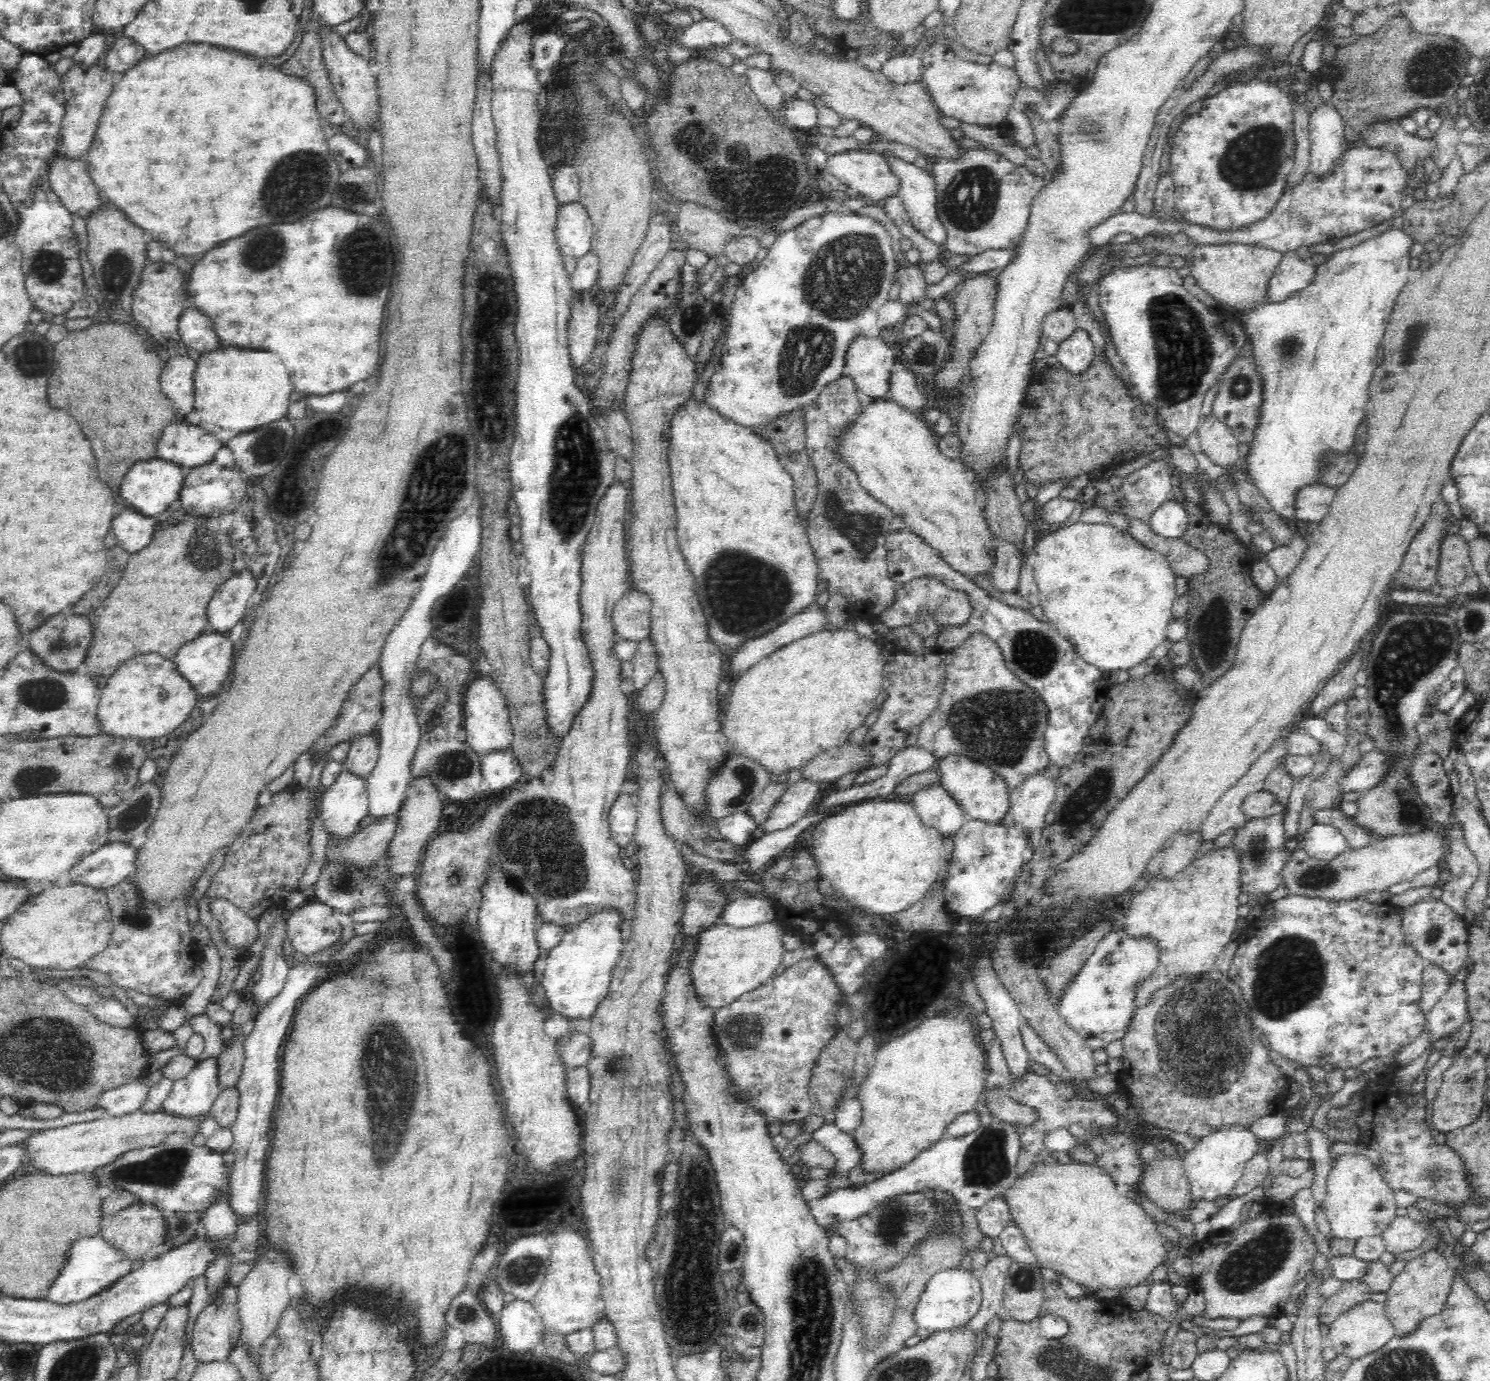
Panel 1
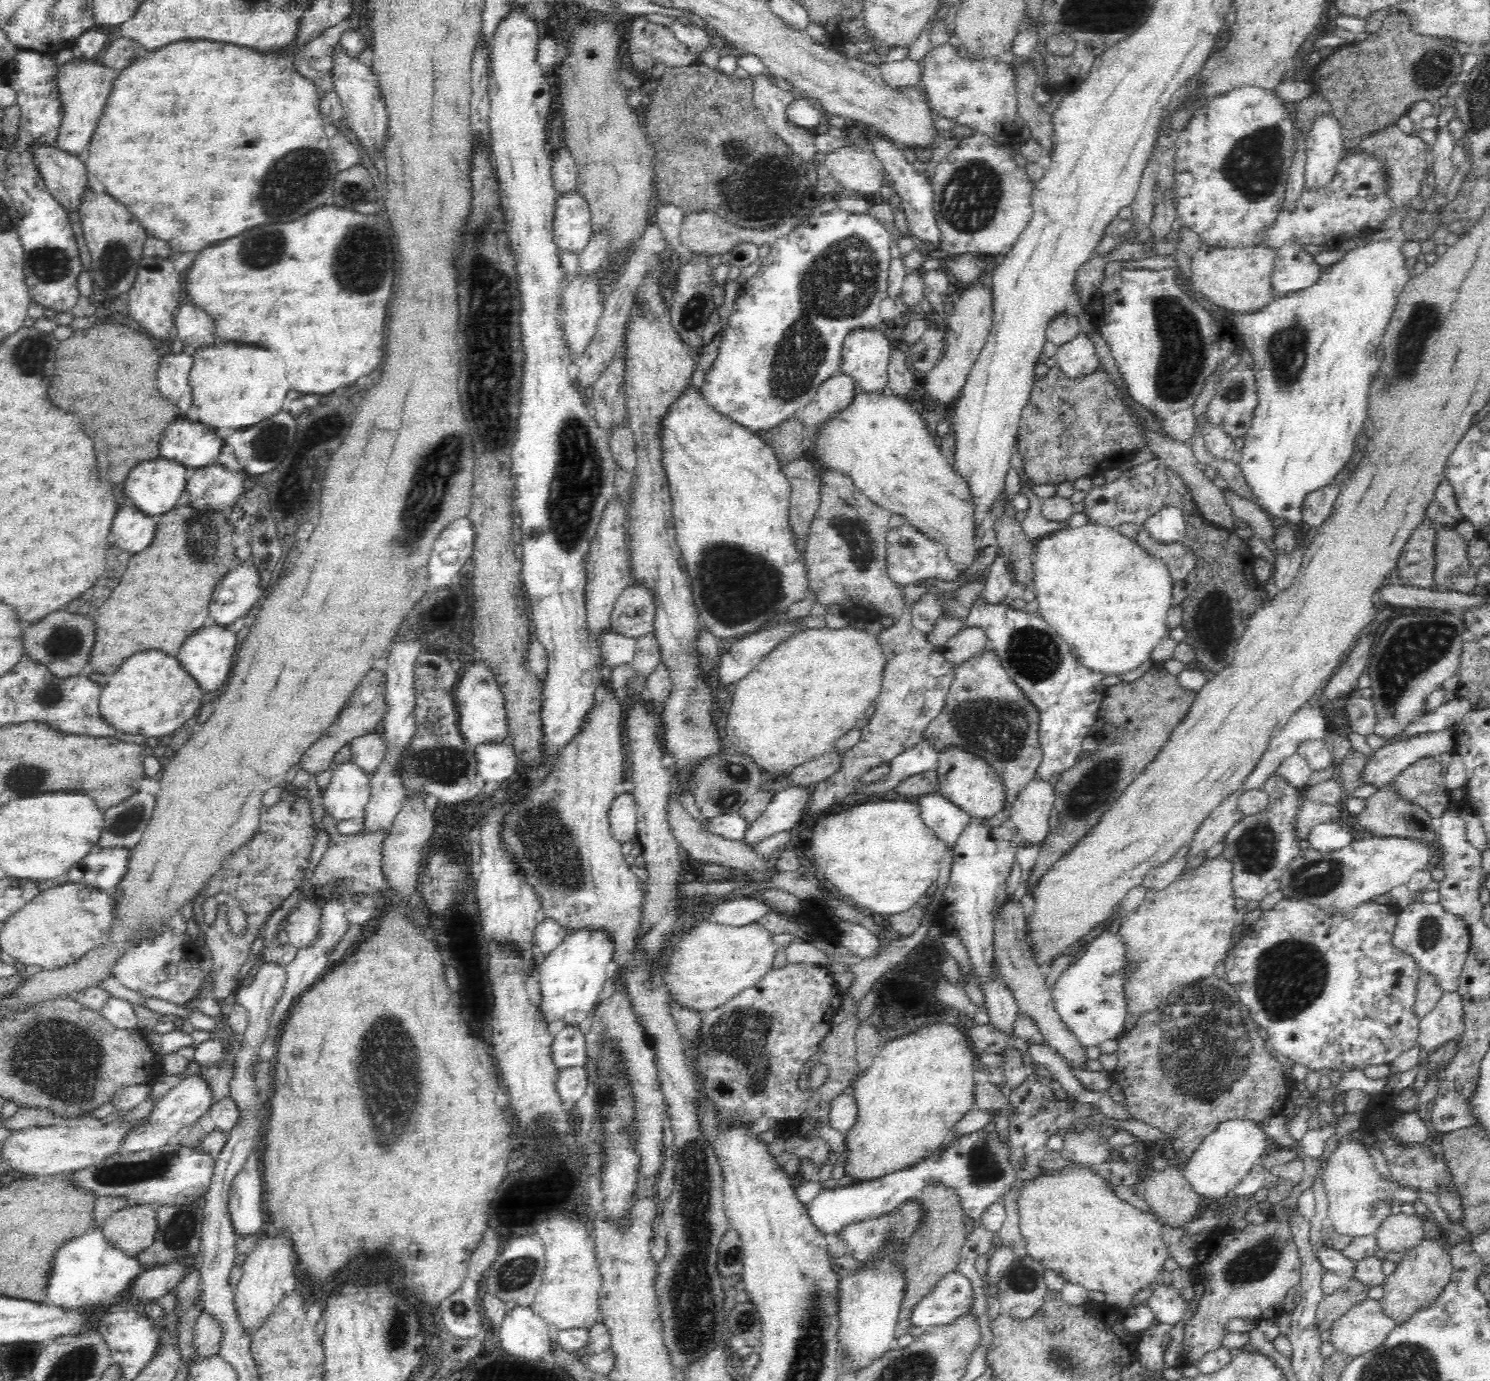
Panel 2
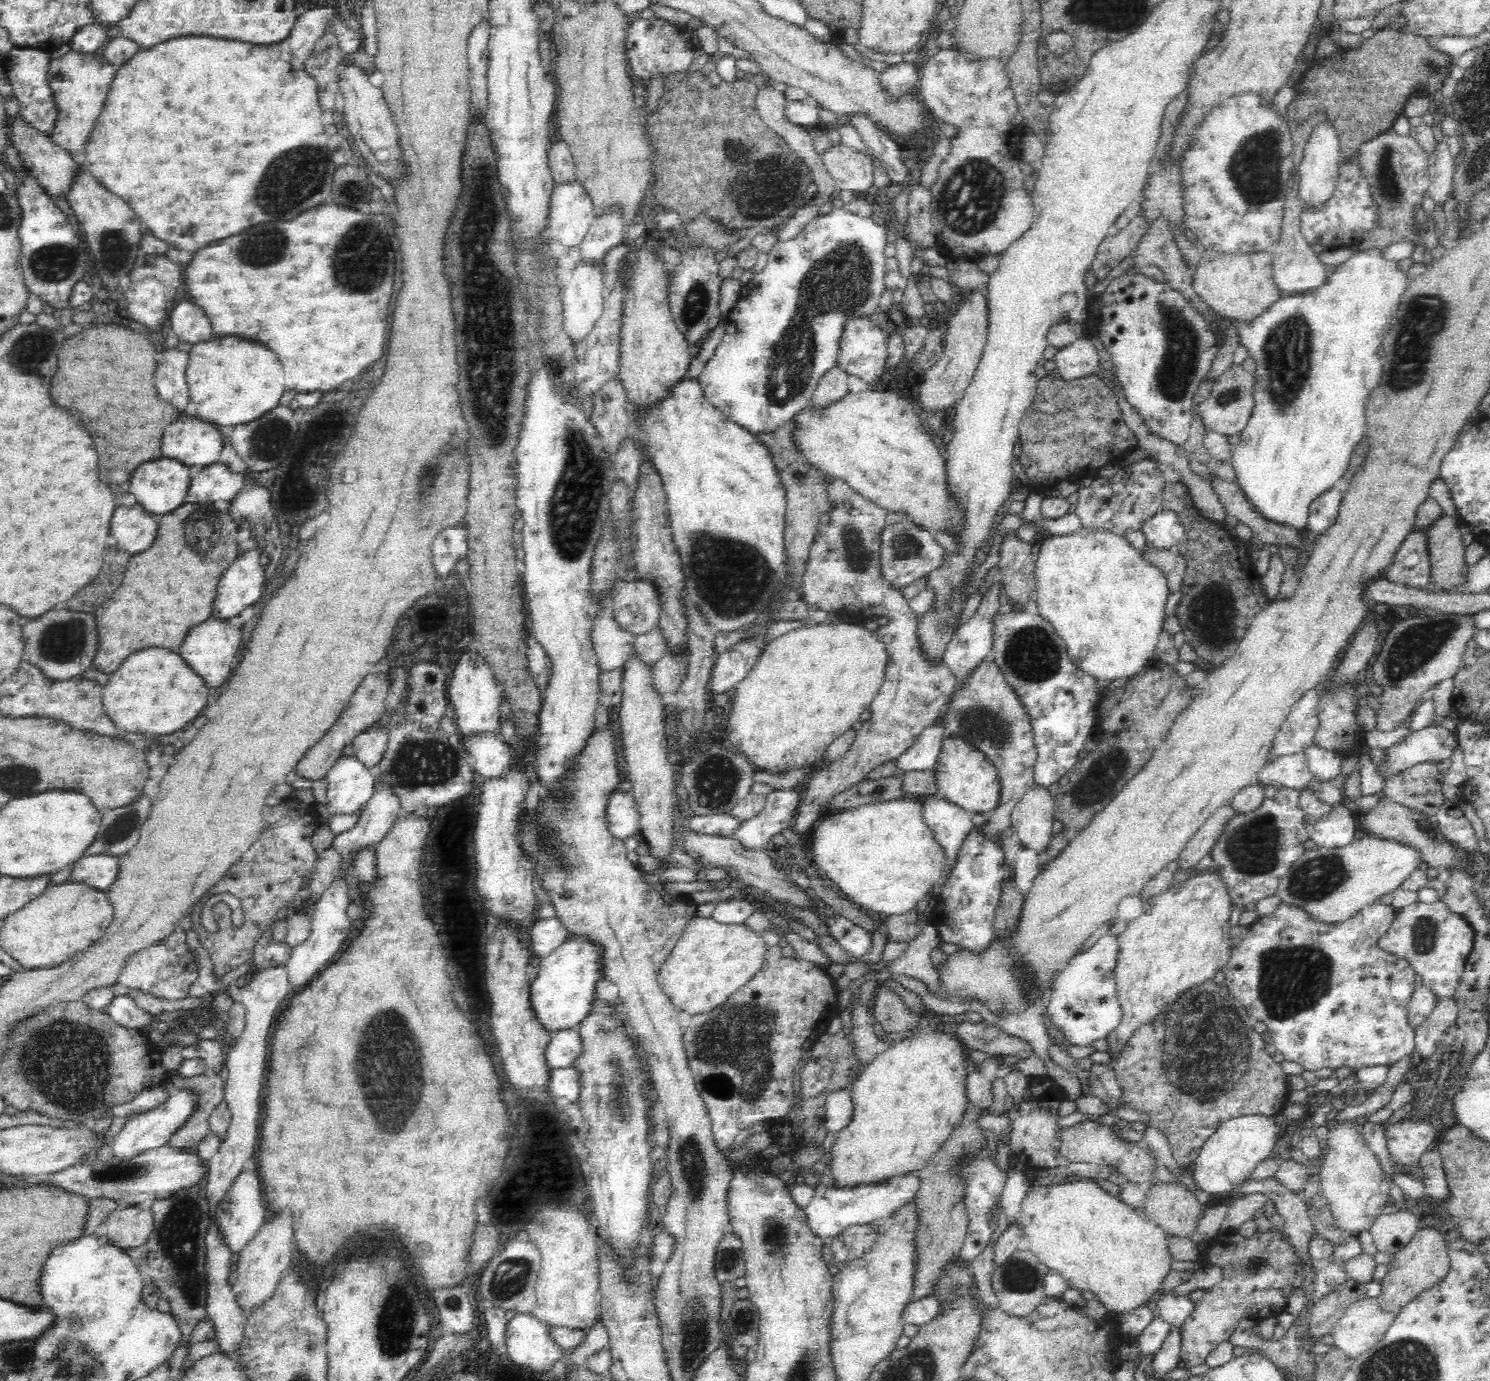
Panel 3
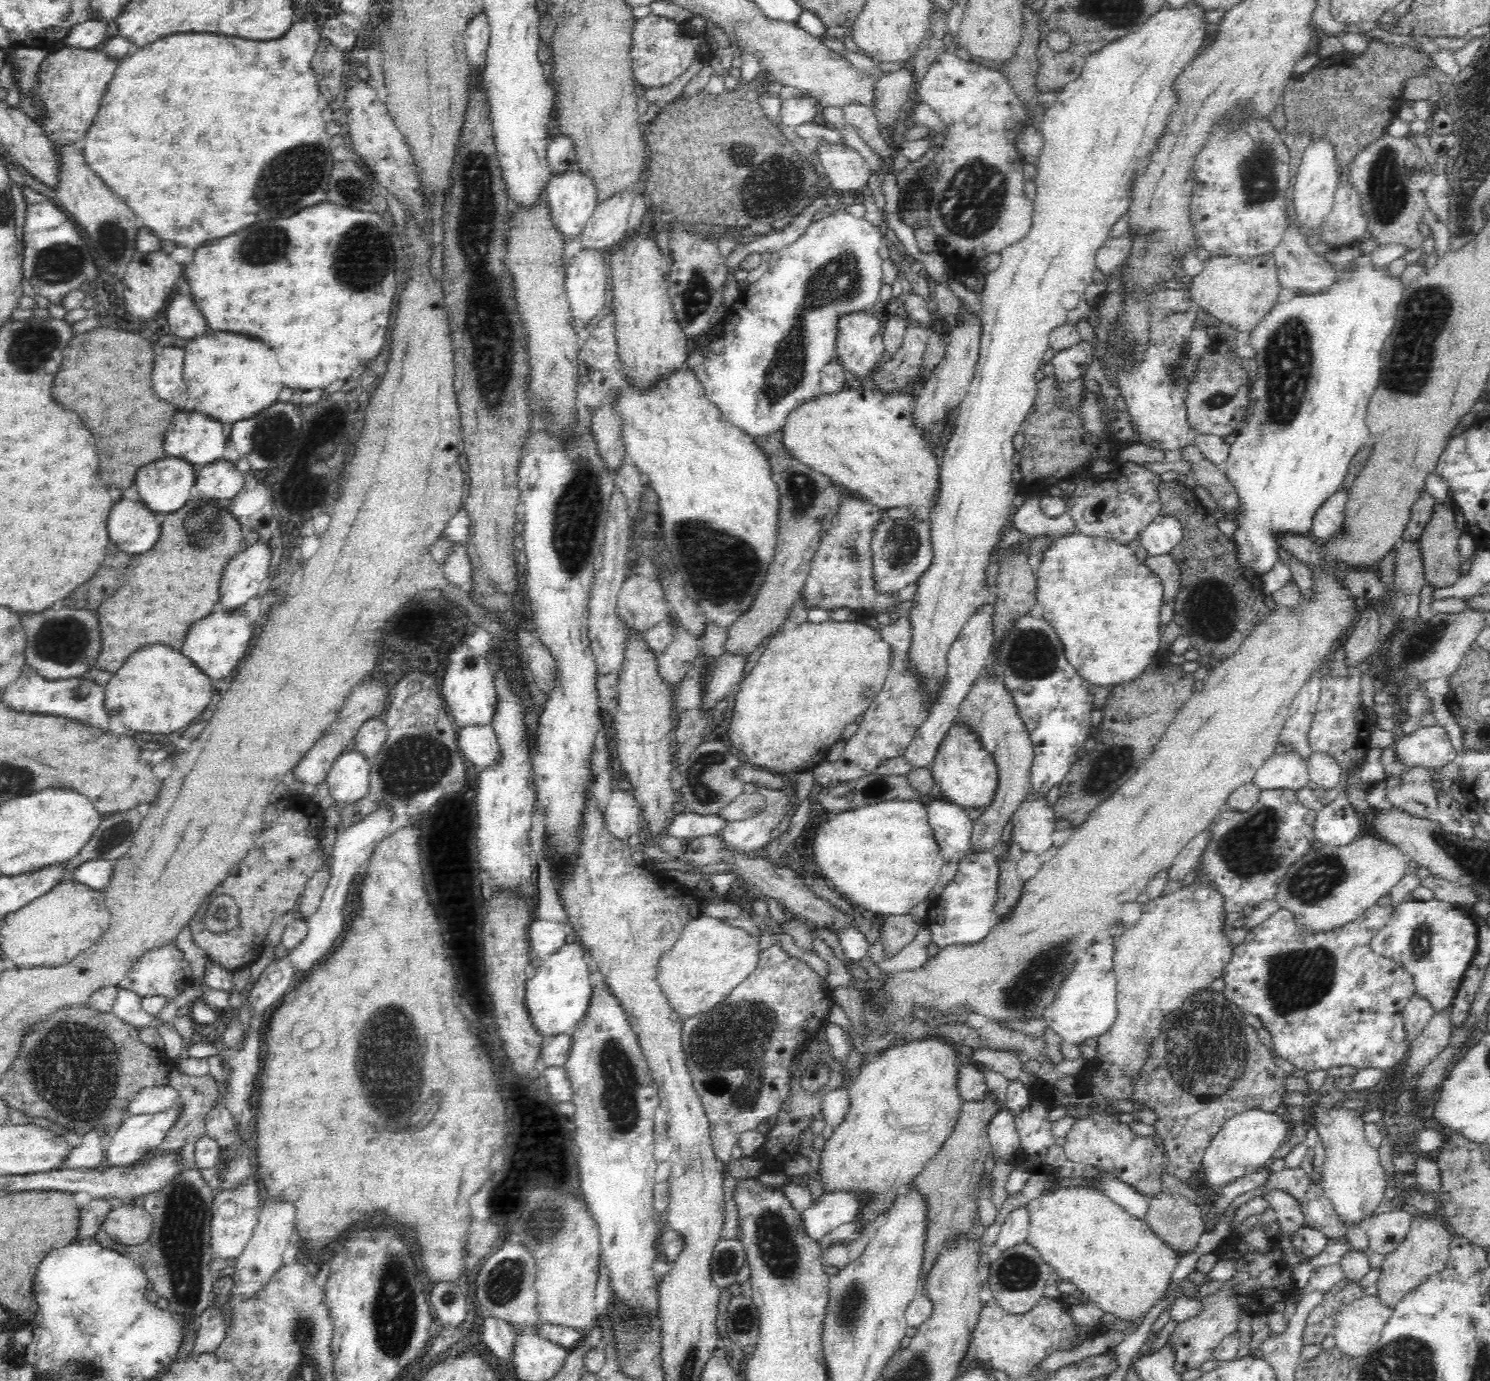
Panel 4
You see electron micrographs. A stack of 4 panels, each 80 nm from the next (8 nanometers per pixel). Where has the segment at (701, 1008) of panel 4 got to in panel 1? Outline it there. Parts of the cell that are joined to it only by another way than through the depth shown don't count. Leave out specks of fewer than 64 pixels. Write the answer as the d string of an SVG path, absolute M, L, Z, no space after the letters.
M724 922L701 934L698 954L692 964L693 983L706 1006L721 1010L736 1002L746 992L752 992L774 977L784 956L785 928L773 922L763 922L750 928L736 928Z

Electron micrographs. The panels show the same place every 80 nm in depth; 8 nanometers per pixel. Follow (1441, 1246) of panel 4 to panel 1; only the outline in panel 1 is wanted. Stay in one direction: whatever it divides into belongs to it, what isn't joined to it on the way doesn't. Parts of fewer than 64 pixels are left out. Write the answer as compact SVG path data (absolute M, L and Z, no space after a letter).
M1434 1249L1408 1260L1385 1294L1385 1311L1387 1319L1395 1328L1395 1336L1410 1336L1426 1318L1438 1316L1446 1306L1455 1278L1455 1270L1449 1268L1445 1257Z

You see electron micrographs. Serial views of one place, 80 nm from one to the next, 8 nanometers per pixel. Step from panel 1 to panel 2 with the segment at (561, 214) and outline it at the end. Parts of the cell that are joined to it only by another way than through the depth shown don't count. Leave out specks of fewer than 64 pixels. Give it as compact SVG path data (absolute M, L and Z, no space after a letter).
M578 192L557 198L554 218L554 241L560 253L582 253L593 236L588 205Z

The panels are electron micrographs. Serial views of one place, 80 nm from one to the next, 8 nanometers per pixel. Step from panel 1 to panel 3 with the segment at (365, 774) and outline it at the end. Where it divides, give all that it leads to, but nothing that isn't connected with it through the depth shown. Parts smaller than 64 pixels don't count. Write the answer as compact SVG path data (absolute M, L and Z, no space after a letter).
M376 725L367 732L354 738L351 742L352 755L367 769L374 771L378 762L384 758L388 740L388 732L384 728Z

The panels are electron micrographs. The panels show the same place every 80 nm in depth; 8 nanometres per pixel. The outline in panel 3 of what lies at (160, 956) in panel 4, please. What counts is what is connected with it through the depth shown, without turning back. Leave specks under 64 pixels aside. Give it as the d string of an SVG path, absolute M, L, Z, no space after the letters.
M176 923L173 926L173 932L159 941L127 956L120 967L117 981L128 988L142 991L144 994L158 996L160 1000L172 1002L172 1000L185 998L190 994L190 986L198 978L198 967L194 962L196 956L186 944L186 932L180 924Z

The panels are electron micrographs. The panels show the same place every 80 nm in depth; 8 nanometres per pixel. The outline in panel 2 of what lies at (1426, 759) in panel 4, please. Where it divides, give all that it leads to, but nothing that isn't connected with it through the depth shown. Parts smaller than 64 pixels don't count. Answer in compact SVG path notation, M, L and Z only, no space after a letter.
M1444 730L1443 732L1430 732L1418 737L1412 737L1408 742L1396 742L1396 744L1382 745L1368 756L1366 764L1360 771L1358 784L1362 786L1373 786L1374 789L1381 789L1386 783L1394 781L1395 778L1416 760L1426 758L1427 756L1436 757L1441 752L1456 752L1456 743L1454 741L1453 730Z

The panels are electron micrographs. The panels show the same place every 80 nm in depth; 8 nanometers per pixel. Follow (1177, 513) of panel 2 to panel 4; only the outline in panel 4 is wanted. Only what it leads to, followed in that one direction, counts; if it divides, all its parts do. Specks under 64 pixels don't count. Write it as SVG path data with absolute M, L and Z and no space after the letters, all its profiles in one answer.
M1156 515L1139 535L1139 544L1150 555L1173 553L1184 542L1181 522L1172 515Z

